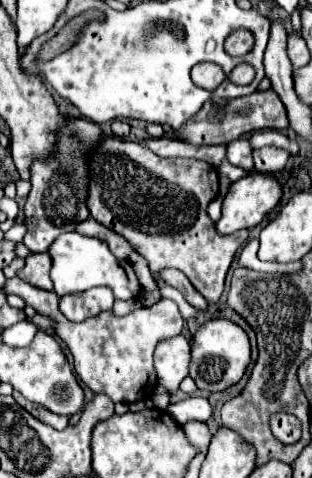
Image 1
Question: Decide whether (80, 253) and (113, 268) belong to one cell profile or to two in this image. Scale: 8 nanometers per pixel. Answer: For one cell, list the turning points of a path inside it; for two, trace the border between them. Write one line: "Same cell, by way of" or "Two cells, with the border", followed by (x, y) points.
Same cell, by way of (97, 266)

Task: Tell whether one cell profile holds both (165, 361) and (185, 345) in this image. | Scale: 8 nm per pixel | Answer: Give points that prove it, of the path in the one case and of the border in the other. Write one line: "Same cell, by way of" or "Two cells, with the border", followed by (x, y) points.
Same cell, by way of (174, 350)

